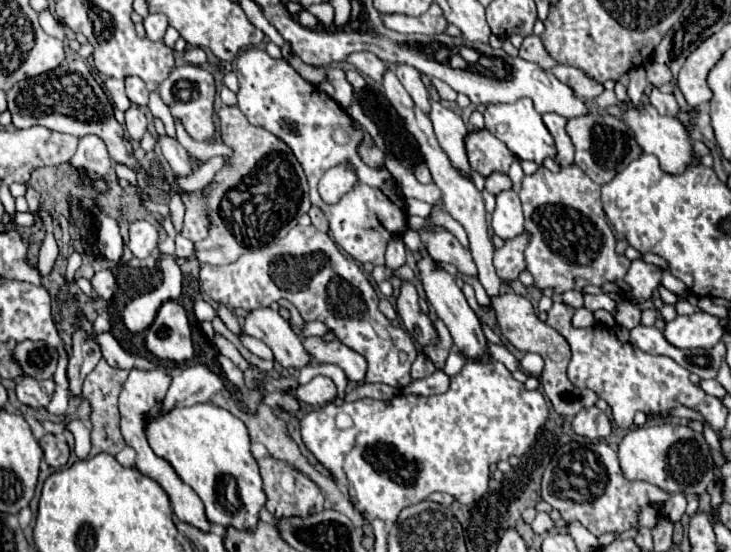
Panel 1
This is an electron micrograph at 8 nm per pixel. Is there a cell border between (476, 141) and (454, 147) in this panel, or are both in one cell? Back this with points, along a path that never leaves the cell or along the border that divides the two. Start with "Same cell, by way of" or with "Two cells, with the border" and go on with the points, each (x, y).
Two cells, with the border (468, 133), (467, 137), (465, 138), (465, 144), (467, 156), (468, 159), (470, 159), (470, 167), (472, 168), (472, 170)

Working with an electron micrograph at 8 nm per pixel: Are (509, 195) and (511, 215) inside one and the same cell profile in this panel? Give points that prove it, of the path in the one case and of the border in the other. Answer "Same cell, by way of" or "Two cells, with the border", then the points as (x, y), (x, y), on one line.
Same cell, by way of (507, 206)

